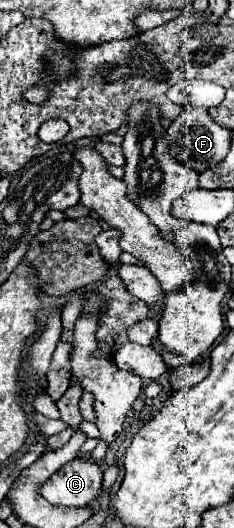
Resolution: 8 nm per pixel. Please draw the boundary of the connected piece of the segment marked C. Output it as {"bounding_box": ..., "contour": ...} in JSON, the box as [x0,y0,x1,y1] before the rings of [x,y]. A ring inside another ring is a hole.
{"bounding_box":[40,458,102,508],"contour":[[[74,458],[52,474],[40,494],[52,506],[80,508],[100,494],[102,468],[88,458]]]}

